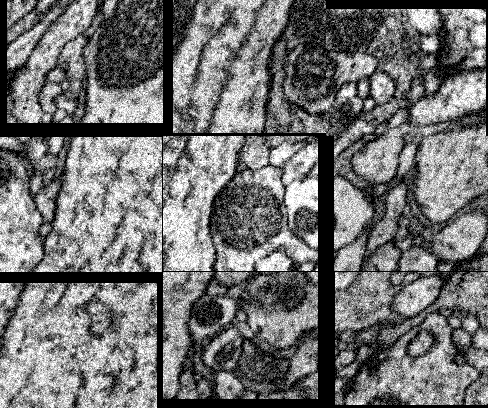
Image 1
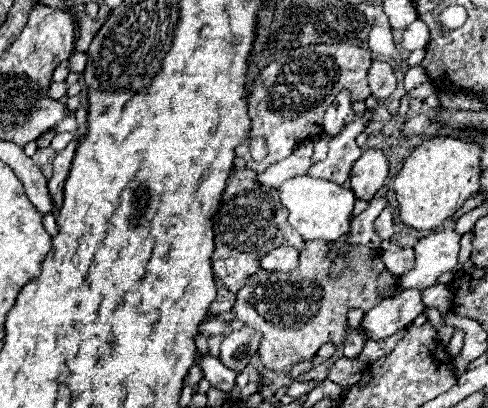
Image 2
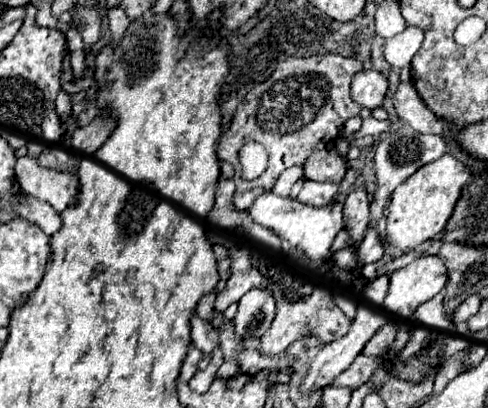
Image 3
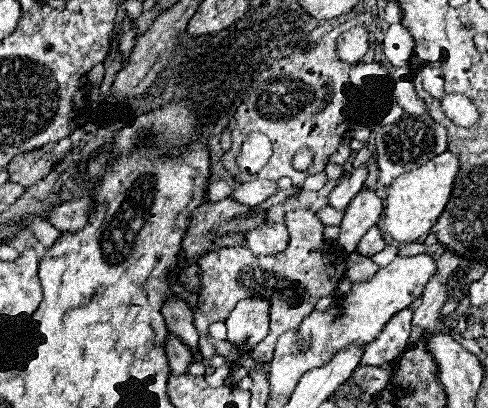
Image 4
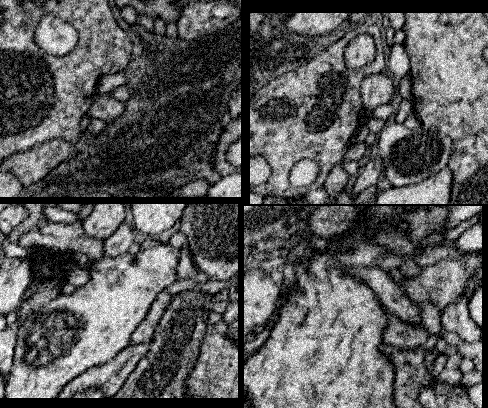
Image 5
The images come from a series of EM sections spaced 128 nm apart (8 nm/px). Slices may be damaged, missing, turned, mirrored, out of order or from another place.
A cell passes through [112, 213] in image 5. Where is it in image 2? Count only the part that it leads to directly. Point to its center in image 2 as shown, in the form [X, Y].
[369, 174]

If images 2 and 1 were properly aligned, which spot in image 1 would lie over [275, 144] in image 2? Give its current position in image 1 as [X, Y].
[268, 142]

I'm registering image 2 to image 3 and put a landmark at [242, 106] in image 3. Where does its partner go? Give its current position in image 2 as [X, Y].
[246, 96]

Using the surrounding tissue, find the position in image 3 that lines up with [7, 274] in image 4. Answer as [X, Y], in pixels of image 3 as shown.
[11, 264]

